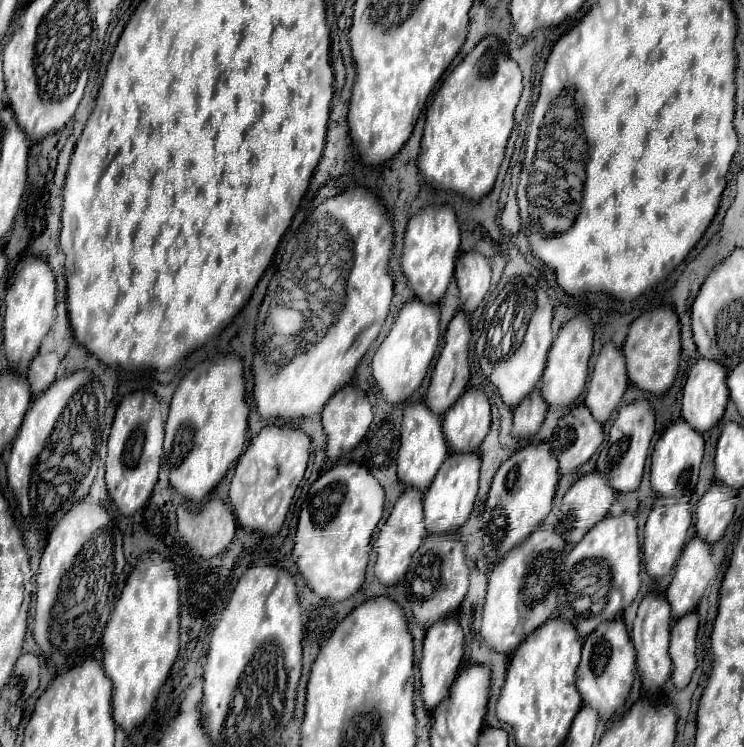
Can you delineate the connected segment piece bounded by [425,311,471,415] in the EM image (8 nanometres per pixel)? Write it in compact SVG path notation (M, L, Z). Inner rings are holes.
M459 311L451 323L449 323L449 329L445 333L445 345L439 353L439 359L433 367L433 375L431 375L431 383L429 383L429 389L427 389L427 397L425 397L425 403L429 409L435 409L437 415L443 415L447 413L447 409L459 399L459 395L465 391L467 383L469 383L469 361L467 361L467 355L469 355L469 341L471 341L471 327L469 327L469 319L463 311Z

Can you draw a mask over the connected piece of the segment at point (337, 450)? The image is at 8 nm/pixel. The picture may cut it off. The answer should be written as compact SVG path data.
M347 385L339 393L335 393L323 409L323 429L327 435L327 447L325 447L327 457L331 461L337 461L341 455L355 449L359 441L365 437L371 421L373 421L373 411L361 389L357 389L355 385Z

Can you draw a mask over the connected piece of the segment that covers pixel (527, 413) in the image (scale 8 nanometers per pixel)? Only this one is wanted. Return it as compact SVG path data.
M535 389L535 393L531 393L531 397L523 401L523 405L515 407L511 435L517 439L527 439L535 435L545 419L545 413L547 413L547 403L543 401L539 389Z

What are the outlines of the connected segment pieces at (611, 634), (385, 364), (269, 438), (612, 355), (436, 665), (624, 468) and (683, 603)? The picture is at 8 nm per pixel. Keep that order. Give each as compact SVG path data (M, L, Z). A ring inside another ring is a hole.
M617 617L585 639L583 657L577 667L577 689L585 705L595 709L601 719L611 719L613 713L625 705L633 681L635 681L635 647L623 619Z
M419 299L405 303L389 335L373 355L373 377L381 397L389 403L401 403L423 383L427 369L439 345L439 305L427 305Z
M265 427L251 441L247 451L241 455L231 489L229 503L235 517L243 529L259 531L265 535L277 535L289 505L293 501L295 489L299 487L309 459L309 437L299 429L287 427Z
M605 343L591 373L585 397L585 405L593 413L595 421L599 423L609 421L611 413L617 409L627 389L627 383L629 381L625 371L625 357L621 349L615 347L613 343Z
M457 617L437 621L427 629L423 643L423 657L421 657L421 683L423 683L421 695L427 711L433 711L447 697L449 687L459 673L461 657L463 657L463 631Z
M639 399L639 401L619 409L619 415L613 421L611 431L609 431L609 441L603 445L603 449L597 457L597 471L607 477L609 485L617 493L635 491L639 487L653 431L655 431L655 417L653 417L653 409L647 401Z
M693 537L675 567L673 581L667 589L667 601L675 619L697 609L709 581L715 575L715 563L711 559L711 545L699 537Z

